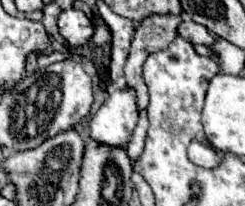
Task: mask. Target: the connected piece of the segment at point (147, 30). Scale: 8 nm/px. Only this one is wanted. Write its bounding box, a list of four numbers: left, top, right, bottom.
[124,17,182,109]

